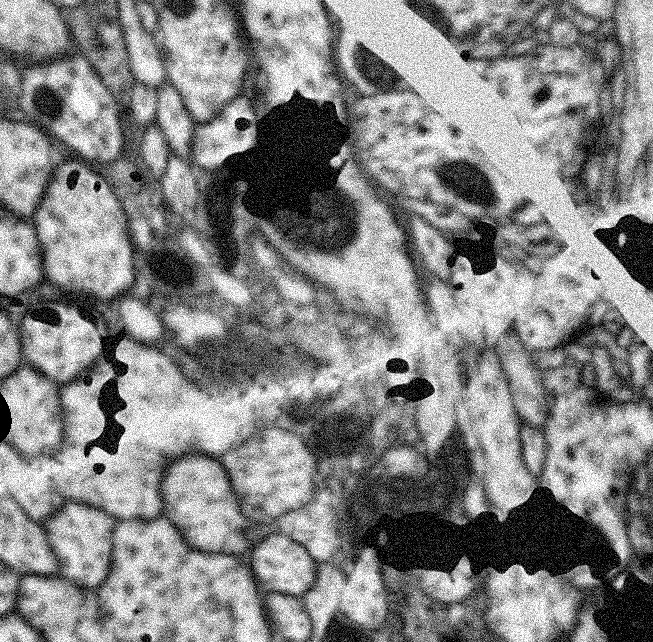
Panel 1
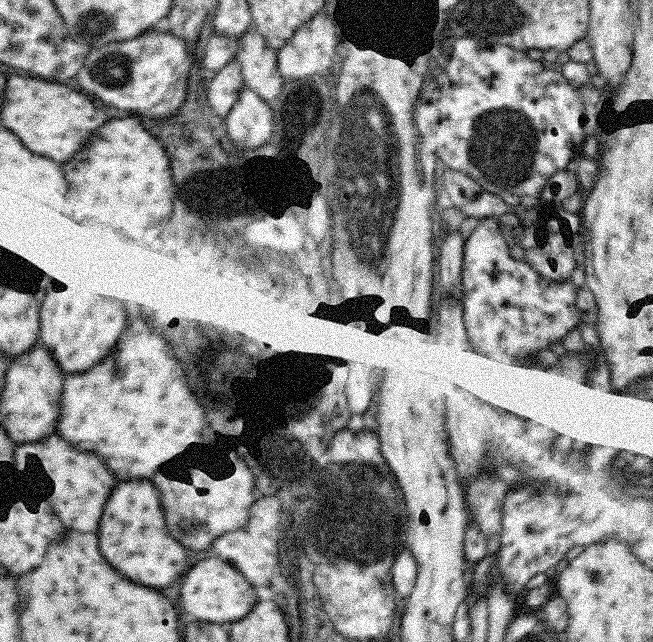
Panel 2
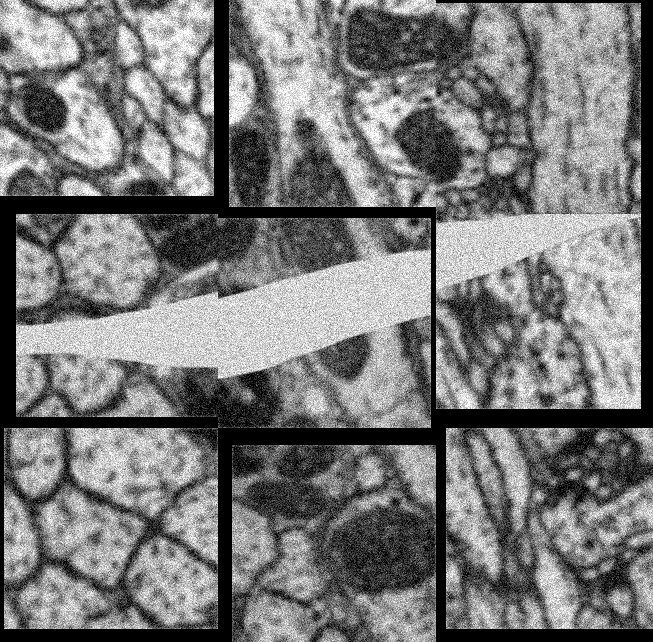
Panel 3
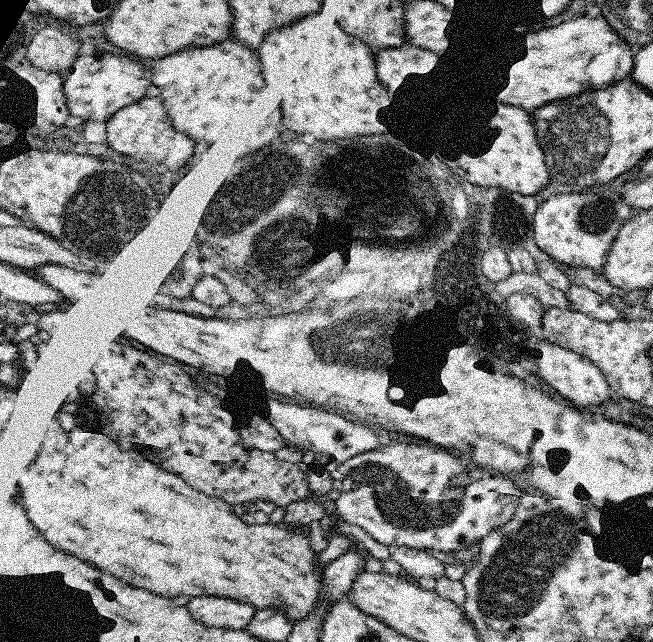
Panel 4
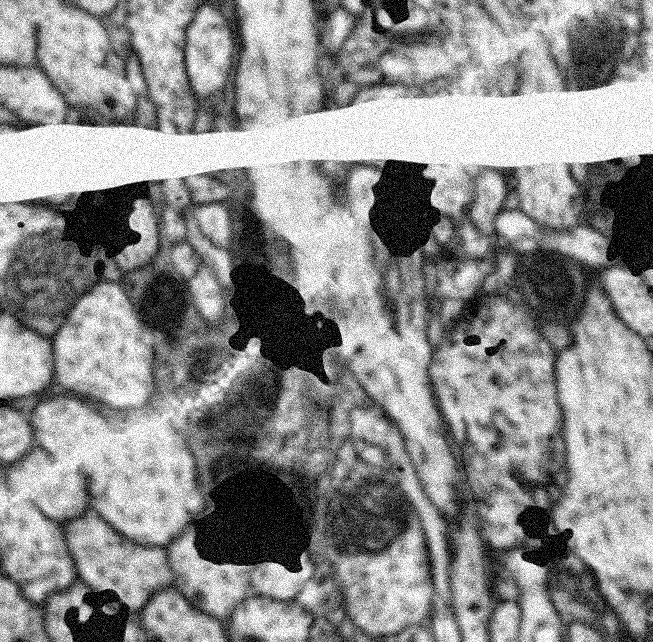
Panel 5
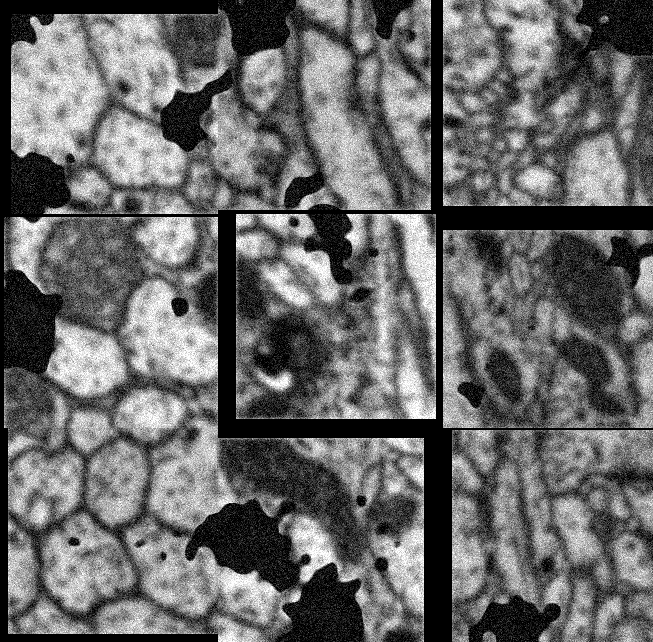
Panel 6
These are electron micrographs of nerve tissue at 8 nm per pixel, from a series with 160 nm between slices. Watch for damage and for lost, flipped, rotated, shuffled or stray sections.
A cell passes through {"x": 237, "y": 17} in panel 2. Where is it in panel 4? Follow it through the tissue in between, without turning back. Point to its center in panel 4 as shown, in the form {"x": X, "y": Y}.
{"x": 546, "y": 295}

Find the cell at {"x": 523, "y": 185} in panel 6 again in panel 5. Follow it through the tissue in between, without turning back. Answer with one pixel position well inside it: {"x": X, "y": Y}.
{"x": 585, "y": 245}

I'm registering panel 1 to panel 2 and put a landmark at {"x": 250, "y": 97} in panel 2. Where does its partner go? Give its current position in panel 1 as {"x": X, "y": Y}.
{"x": 179, "y": 186}

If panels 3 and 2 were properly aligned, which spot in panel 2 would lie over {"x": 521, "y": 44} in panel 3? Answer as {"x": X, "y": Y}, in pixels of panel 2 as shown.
{"x": 631, "y": 58}

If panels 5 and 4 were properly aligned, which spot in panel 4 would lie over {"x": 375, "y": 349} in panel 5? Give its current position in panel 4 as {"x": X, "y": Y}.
{"x": 303, "y": 349}

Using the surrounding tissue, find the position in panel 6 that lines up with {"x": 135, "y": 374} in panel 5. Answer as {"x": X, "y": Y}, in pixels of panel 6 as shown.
{"x": 194, "y": 335}

